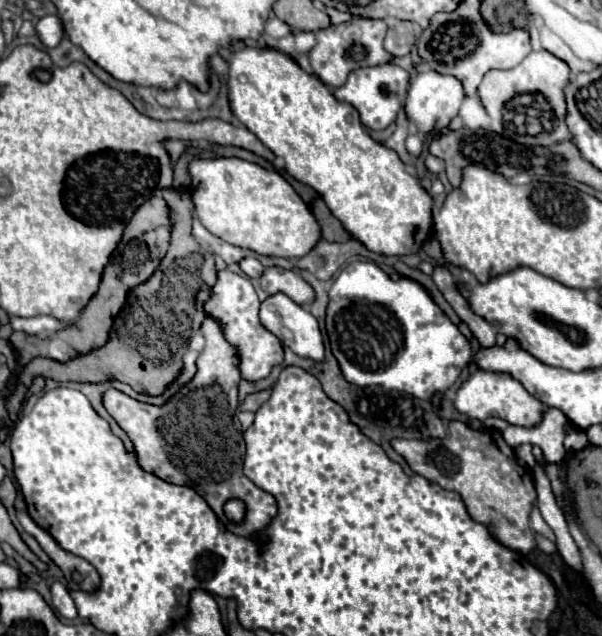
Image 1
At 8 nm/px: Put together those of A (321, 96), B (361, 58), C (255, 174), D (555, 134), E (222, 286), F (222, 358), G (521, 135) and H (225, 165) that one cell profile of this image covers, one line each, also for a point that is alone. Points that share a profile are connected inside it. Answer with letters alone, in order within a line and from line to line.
A
B
C H
D G
E
F

